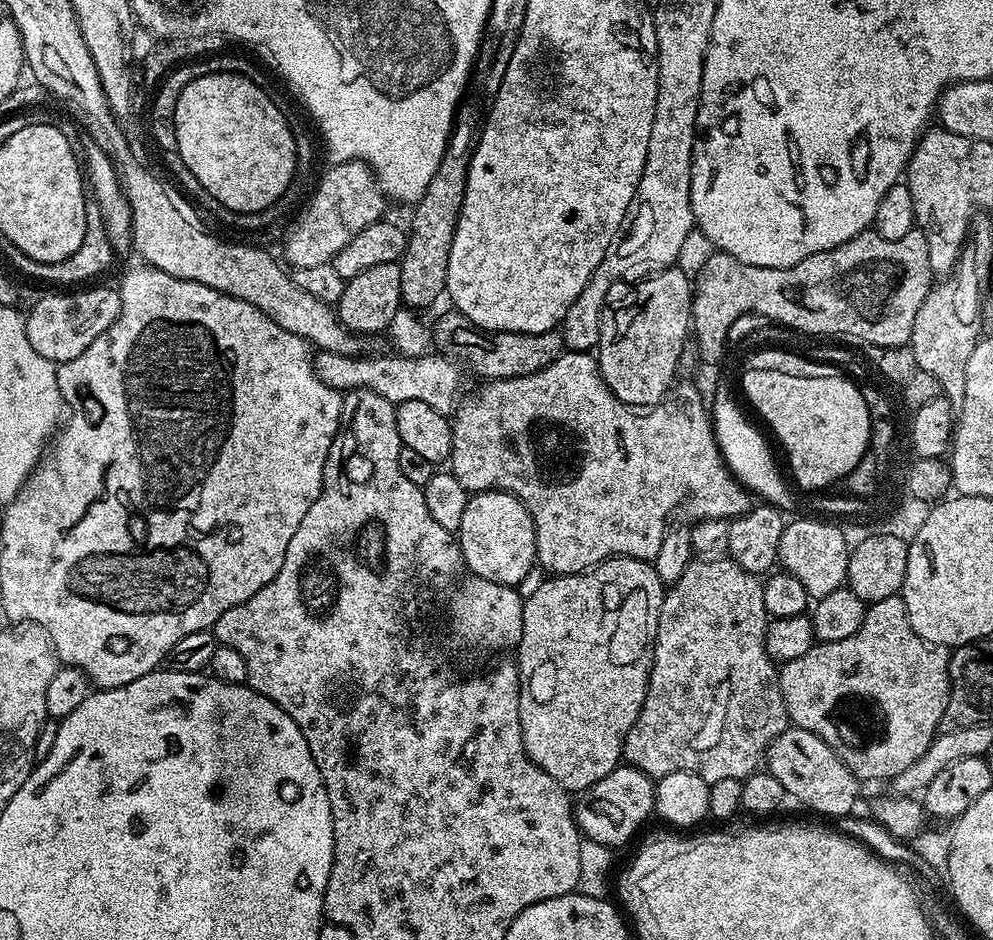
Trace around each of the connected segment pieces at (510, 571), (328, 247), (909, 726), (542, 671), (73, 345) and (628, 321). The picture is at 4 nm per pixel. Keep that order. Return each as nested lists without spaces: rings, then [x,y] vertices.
[[[477,492],[469,495],[466,511],[462,513],[462,526],[458,533],[462,564],[477,580],[517,586],[530,569],[538,564],[536,559],[536,531],[526,506],[512,492]]]
[[[345,160],[333,163],[331,167],[324,177],[319,177],[314,191],[307,197],[308,208],[304,206],[299,209],[296,217],[300,217],[289,226],[288,233],[284,236],[283,259],[288,259],[293,269],[332,263],[338,250],[342,250],[350,242],[350,238],[354,238],[359,232],[366,230],[366,226],[378,222],[385,215],[385,194],[376,180],[376,173],[368,165],[363,164],[361,160]]]
[[[897,594],[869,603],[864,613],[862,626],[854,634],[850,634],[850,638],[842,638],[842,642],[817,642],[812,645],[810,650],[806,650],[806,654],[802,654],[802,658],[794,658],[779,669],[780,689],[782,698],[786,702],[788,719],[795,727],[810,730],[810,734],[818,734],[818,738],[822,738],[822,742],[826,742],[826,746],[830,746],[834,750],[834,754],[838,754],[838,758],[842,758],[844,765],[854,773],[857,780],[861,782],[867,782],[867,780],[891,781],[893,776],[902,774],[902,770],[906,770],[906,766],[918,762],[918,758],[922,758],[922,754],[926,754],[926,750],[941,731],[942,714],[946,710],[946,702],[952,685],[948,673],[949,655],[950,649],[946,646],[926,642],[918,634],[914,634],[906,614],[903,595]]]
[[[613,556],[574,576],[553,575],[545,578],[533,595],[523,599],[522,638],[514,652],[514,663],[520,672],[520,725],[524,749],[529,758],[539,768],[546,770],[546,774],[557,780],[569,794],[582,794],[590,786],[594,786],[594,782],[602,782],[602,778],[621,767],[624,739],[626,734],[630,734],[630,726],[634,726],[646,698],[648,675],[652,669],[652,646],[656,642],[656,627],[665,591],[666,585],[658,578],[655,567],[649,561],[636,560],[633,556]]]
[[[96,286],[85,287],[88,288],[85,292],[76,292],[80,290],[60,290],[57,296],[44,296],[29,312],[26,312],[24,322],[26,338],[30,338],[30,346],[34,346],[34,350],[38,350],[38,354],[42,354],[42,358],[52,361],[57,366],[65,364],[68,360],[78,358],[78,354],[82,354],[82,350],[86,350],[86,346],[90,346],[90,342],[94,342],[94,338],[98,338],[98,334],[110,330],[110,326],[120,313],[120,293],[115,287],[92,287]]]
[[[664,266],[657,272],[660,272],[657,276],[652,276],[637,286],[628,312],[622,313],[621,316],[615,316],[612,310],[608,310],[600,318],[598,363],[602,378],[609,390],[623,404],[637,410],[647,410],[661,403],[669,395],[670,389],[677,379],[677,377],[675,378],[676,367],[680,364],[680,355],[684,352],[684,343],[687,340],[689,343],[690,340],[693,281],[675,266]]]

